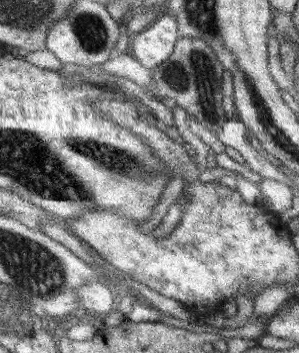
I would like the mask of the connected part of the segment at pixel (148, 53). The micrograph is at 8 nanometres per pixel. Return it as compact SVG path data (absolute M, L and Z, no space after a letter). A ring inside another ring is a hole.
M163 12L142 31L130 36L131 56L150 71L163 64L171 55L179 38L177 25L173 16Z

